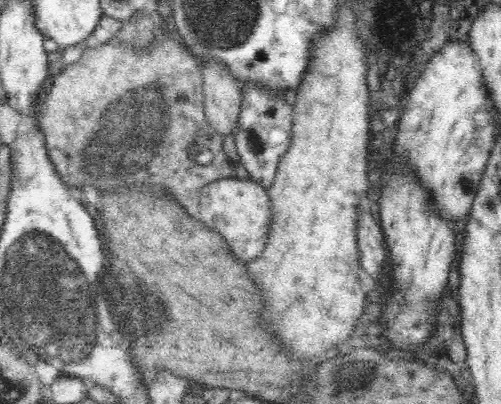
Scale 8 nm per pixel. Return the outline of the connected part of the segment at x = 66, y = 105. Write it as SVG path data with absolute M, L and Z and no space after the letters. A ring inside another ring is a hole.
M159 22L156 32L157 38L151 42L151 47L145 49L135 49L135 47L119 44L115 40L101 45L98 48L92 46L86 48L80 56L77 57L74 63L67 65L61 74L58 74L51 86L51 92L47 94L45 101L39 106L39 112L36 114L36 122L43 133L46 140L46 147L49 158L57 169L59 175L65 181L67 186L71 188L83 188L83 186L99 186L105 190L117 190L119 186L128 186L136 184L148 184L148 186L162 186L164 194L172 196L186 210L189 216L198 217L198 208L200 205L201 189L208 183L220 178L229 178L233 176L233 171L230 167L229 159L223 152L223 136L221 136L213 127L209 126L204 115L204 91L202 90L203 78L201 56L193 55L183 42L181 36L176 30L173 30L170 23ZM207 148L213 153L212 163L210 165L199 165L197 162L189 160L191 152L198 153L200 150Z

